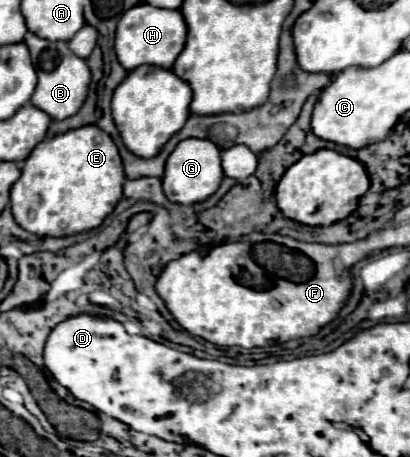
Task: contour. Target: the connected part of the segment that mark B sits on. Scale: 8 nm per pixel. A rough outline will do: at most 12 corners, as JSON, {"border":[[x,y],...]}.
{"border":[[30,32],[30,102],[54,120],[82,106],[90,68],[66,42]]}

